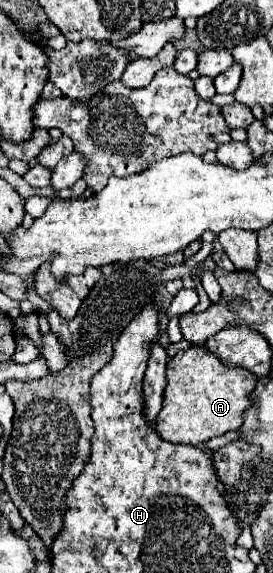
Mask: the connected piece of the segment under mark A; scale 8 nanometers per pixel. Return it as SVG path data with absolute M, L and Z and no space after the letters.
M191 346L187 350L181 350L173 360L167 362L167 388L163 394L163 408L157 414L155 428L161 436L165 436L167 442L203 446L213 436L221 436L229 430L241 428L243 414L249 408L249 404L253 404L251 394L255 390L255 384L257 384L257 376L253 376L253 372L241 366L229 366L221 362L219 356L215 356L203 346Z

